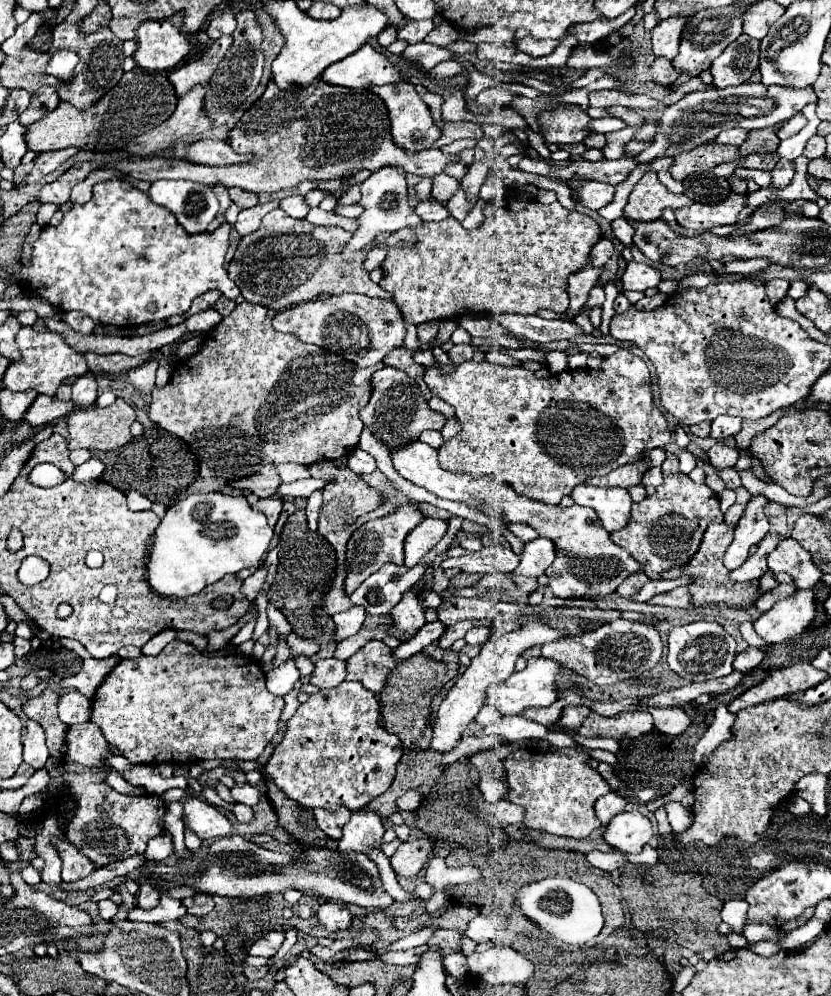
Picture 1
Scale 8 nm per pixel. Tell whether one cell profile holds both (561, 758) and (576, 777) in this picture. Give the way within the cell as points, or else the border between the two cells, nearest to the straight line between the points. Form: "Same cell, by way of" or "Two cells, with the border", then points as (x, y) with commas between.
Same cell, by way of (568, 771)

